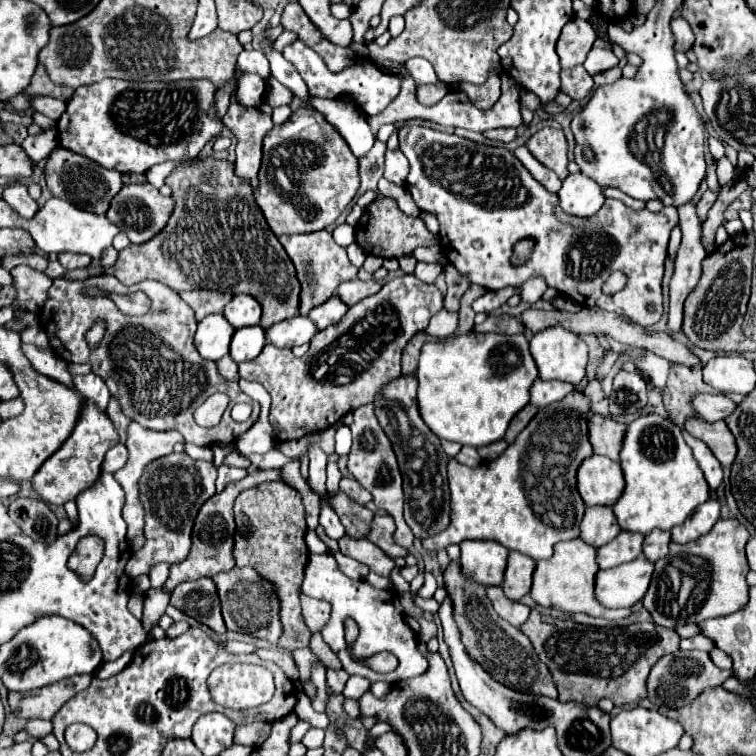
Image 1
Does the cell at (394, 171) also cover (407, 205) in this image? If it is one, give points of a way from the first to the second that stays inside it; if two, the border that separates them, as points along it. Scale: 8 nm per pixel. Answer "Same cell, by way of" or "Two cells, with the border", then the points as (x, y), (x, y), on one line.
Two cells, with the border (382, 178), (385, 178), (387, 181), (390, 181), (391, 183), (404, 186)

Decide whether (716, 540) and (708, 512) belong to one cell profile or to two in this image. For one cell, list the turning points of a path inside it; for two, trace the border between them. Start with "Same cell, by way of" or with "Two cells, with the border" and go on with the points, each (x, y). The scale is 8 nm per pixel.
Two cells, with the border (671, 542), (687, 544), (696, 541), (699, 537), (710, 533), (711, 529), (714, 529), (715, 523), (721, 517)

